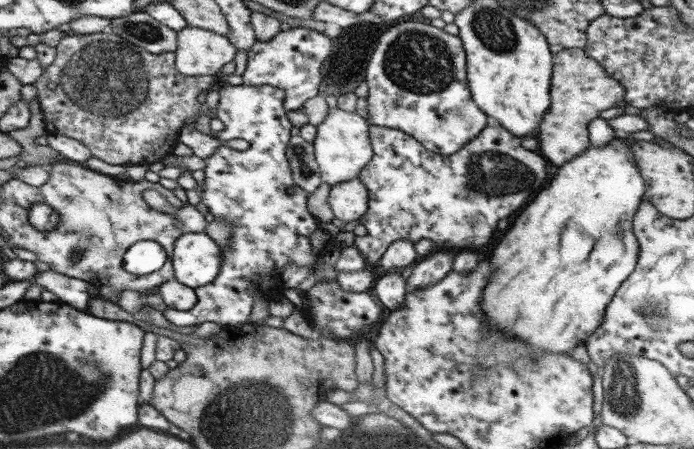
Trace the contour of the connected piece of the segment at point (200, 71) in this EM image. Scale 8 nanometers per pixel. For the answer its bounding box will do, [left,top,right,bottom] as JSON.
[172,25,235,76]

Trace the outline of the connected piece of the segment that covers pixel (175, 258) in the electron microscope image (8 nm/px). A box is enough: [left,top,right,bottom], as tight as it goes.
[170,232,221,289]

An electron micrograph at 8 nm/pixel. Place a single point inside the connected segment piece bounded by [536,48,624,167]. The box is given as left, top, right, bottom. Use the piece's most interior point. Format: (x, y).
(579, 88)

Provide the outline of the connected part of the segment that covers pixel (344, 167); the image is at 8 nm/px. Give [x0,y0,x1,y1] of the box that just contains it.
[311,107,372,187]

